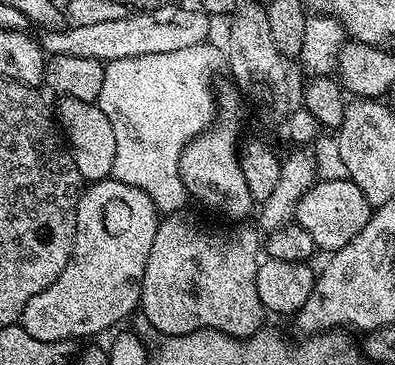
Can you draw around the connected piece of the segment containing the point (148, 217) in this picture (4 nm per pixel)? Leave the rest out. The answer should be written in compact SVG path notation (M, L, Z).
M111 177L88 183L81 190L78 201L70 261L53 284L26 301L18 320L19 326L24 327L30 337L38 337L38 341L67 343L84 339L87 335L100 335L110 330L115 323L122 322L132 310L135 312L140 306L146 261L161 220L161 212L157 211L154 201L142 193L142 189L134 189L134 185L126 185Z

